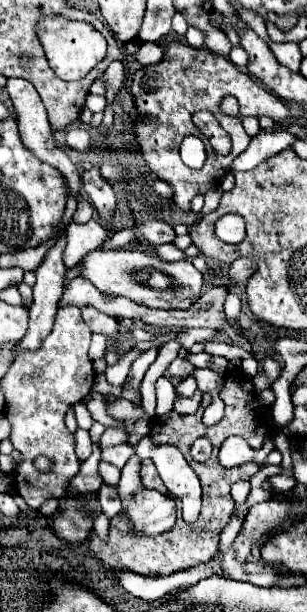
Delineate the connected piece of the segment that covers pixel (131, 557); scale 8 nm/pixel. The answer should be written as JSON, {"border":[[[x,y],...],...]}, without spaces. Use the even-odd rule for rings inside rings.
{"border":[[[212,452],[208,462],[196,462],[194,458],[190,458],[186,462],[198,474],[198,480],[200,480],[202,502],[200,502],[198,522],[186,524],[181,514],[181,502],[176,501],[177,520],[174,528],[170,532],[162,532],[154,538],[146,538],[146,536],[132,532],[132,524],[128,524],[128,520],[126,520],[128,519],[126,510],[122,509],[110,521],[108,540],[98,538],[96,534],[90,538],[90,550],[102,560],[104,566],[108,566],[114,572],[130,570],[130,572],[136,572],[142,576],[168,576],[168,574],[174,574],[178,570],[186,570],[190,566],[196,566],[200,562],[208,562],[218,552],[220,532],[226,526],[226,522],[234,510],[230,486],[238,480],[250,480],[250,476],[256,472],[256,462],[244,462],[242,466],[236,466],[236,468],[224,468],[218,462],[218,452]],[[123,519],[124,526],[120,526],[123,525]]]}

